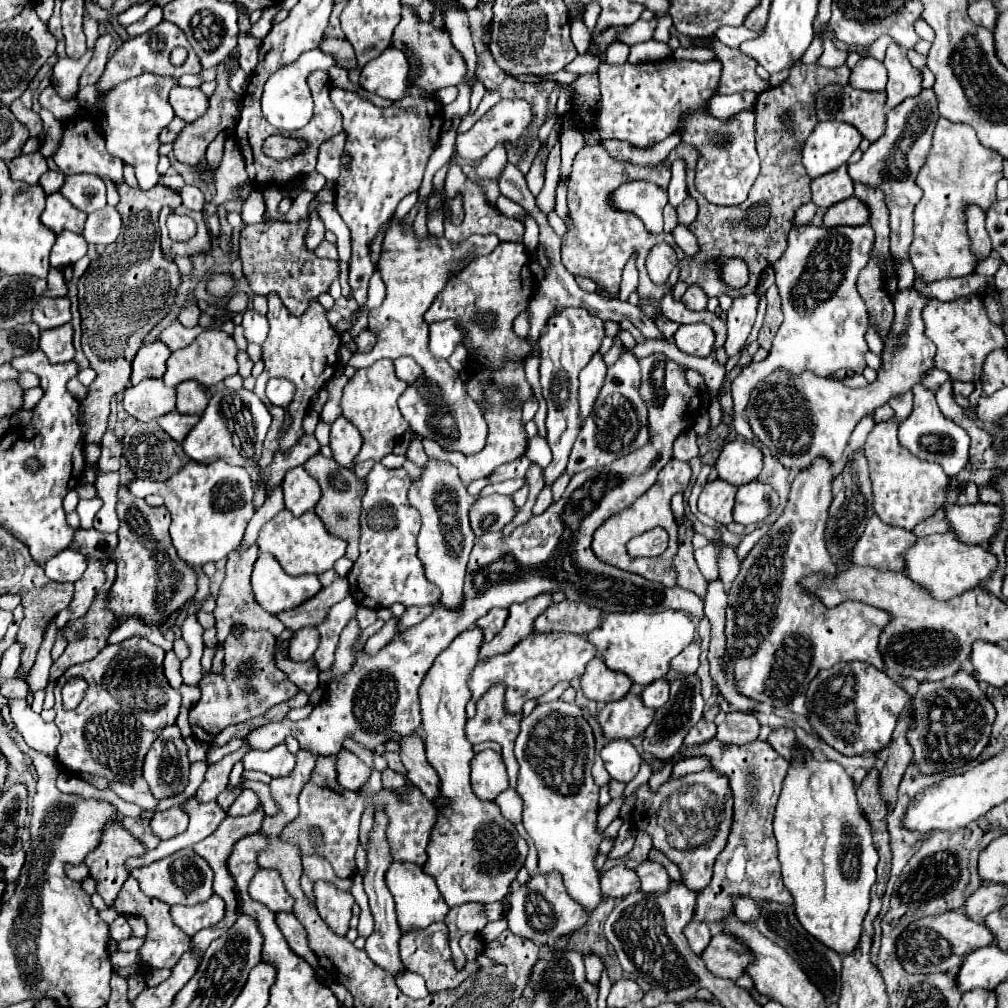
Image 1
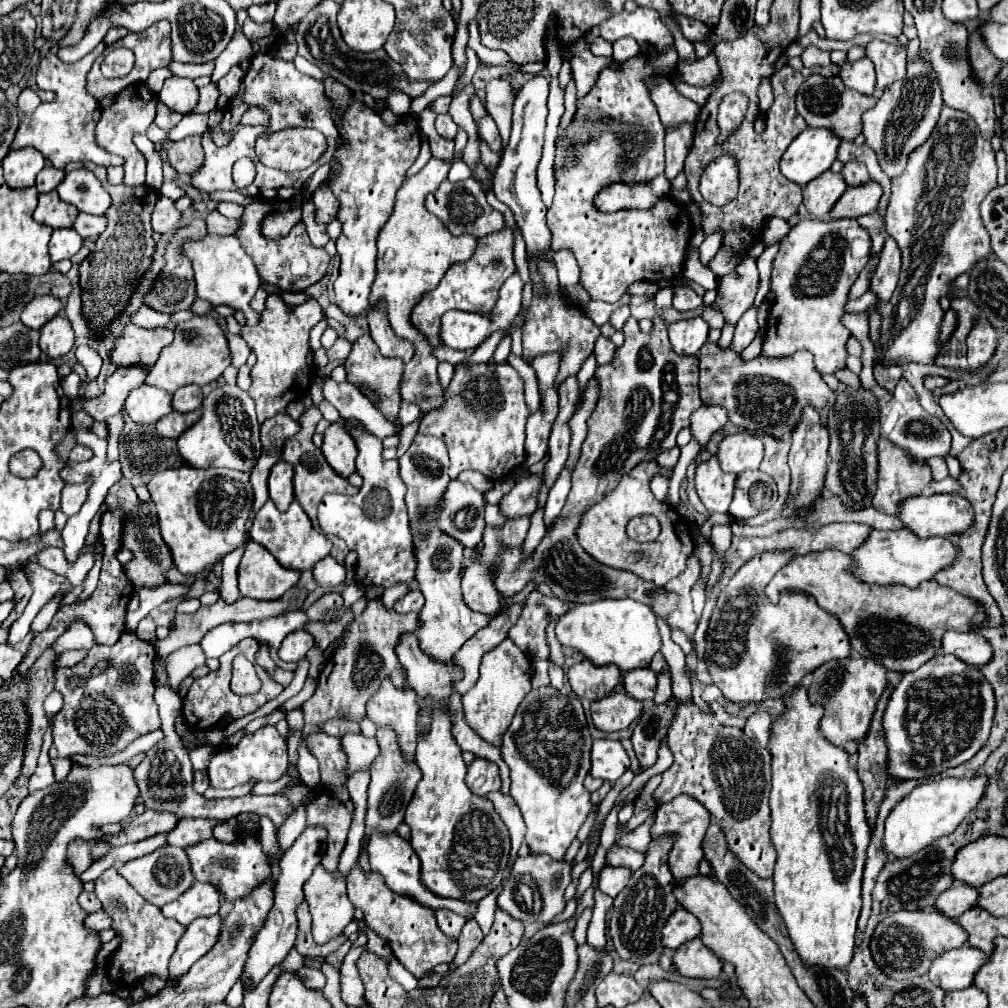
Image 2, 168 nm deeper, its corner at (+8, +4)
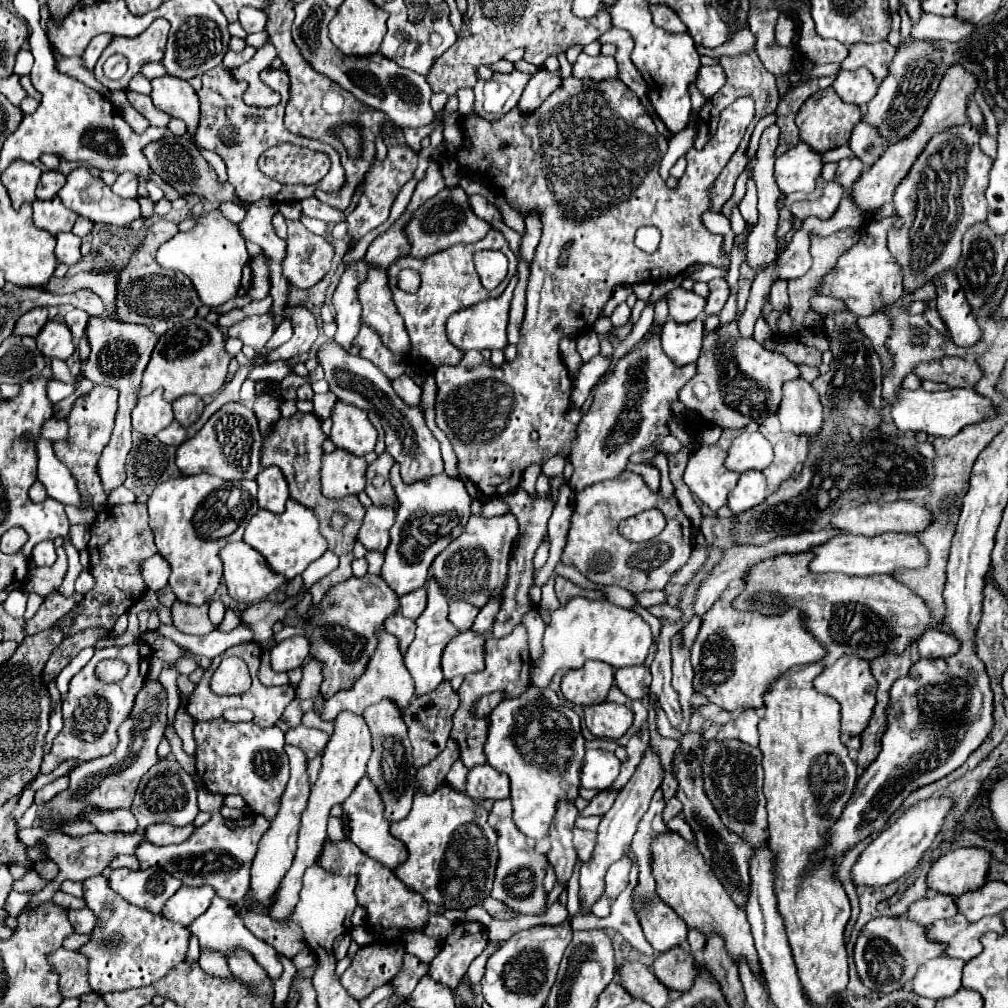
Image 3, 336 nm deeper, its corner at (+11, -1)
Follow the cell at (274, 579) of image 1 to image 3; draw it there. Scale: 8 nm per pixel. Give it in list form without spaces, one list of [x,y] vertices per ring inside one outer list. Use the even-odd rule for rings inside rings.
[[[230,542],[222,552],[224,580],[236,602],[256,604],[278,590],[286,578],[276,574],[246,542]]]

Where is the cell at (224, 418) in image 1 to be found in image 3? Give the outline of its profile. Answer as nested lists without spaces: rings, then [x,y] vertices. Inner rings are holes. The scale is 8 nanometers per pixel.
[[[240,402],[224,404],[218,412],[210,416],[206,426],[188,442],[176,448],[176,466],[182,474],[214,474],[224,480],[256,478],[260,472],[260,450],[264,438],[258,430],[258,420],[250,408]]]

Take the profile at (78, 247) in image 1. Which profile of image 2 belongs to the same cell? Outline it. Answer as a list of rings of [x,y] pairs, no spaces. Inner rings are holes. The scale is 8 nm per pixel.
[[[55,229],[49,241],[49,255],[51,261],[57,263],[61,259],[71,259],[83,245],[83,239],[77,235],[75,229]]]

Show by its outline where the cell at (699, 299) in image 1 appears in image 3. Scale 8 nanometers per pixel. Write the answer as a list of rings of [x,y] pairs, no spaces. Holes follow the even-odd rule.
[[[682,286],[674,288],[668,294],[668,306],[670,306],[670,318],[676,322],[692,322],[704,312],[706,300],[698,294],[684,290]]]

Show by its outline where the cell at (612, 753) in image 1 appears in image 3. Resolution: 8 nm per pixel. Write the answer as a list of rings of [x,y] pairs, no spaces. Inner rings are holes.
[[[586,750],[584,764],[580,770],[580,784],[584,788],[608,788],[614,784],[616,776],[620,774],[620,760],[614,752],[604,750]]]

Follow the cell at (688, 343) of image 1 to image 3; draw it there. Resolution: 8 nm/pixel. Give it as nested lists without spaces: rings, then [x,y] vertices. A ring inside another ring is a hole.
[[[696,318],[686,324],[668,320],[662,328],[662,348],[666,356],[678,366],[698,360],[702,350],[702,338],[704,338],[702,318]]]

